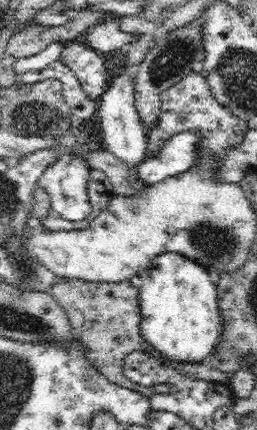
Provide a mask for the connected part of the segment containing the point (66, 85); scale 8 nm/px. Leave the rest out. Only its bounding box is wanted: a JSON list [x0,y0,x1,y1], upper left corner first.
[16,58,97,122]

